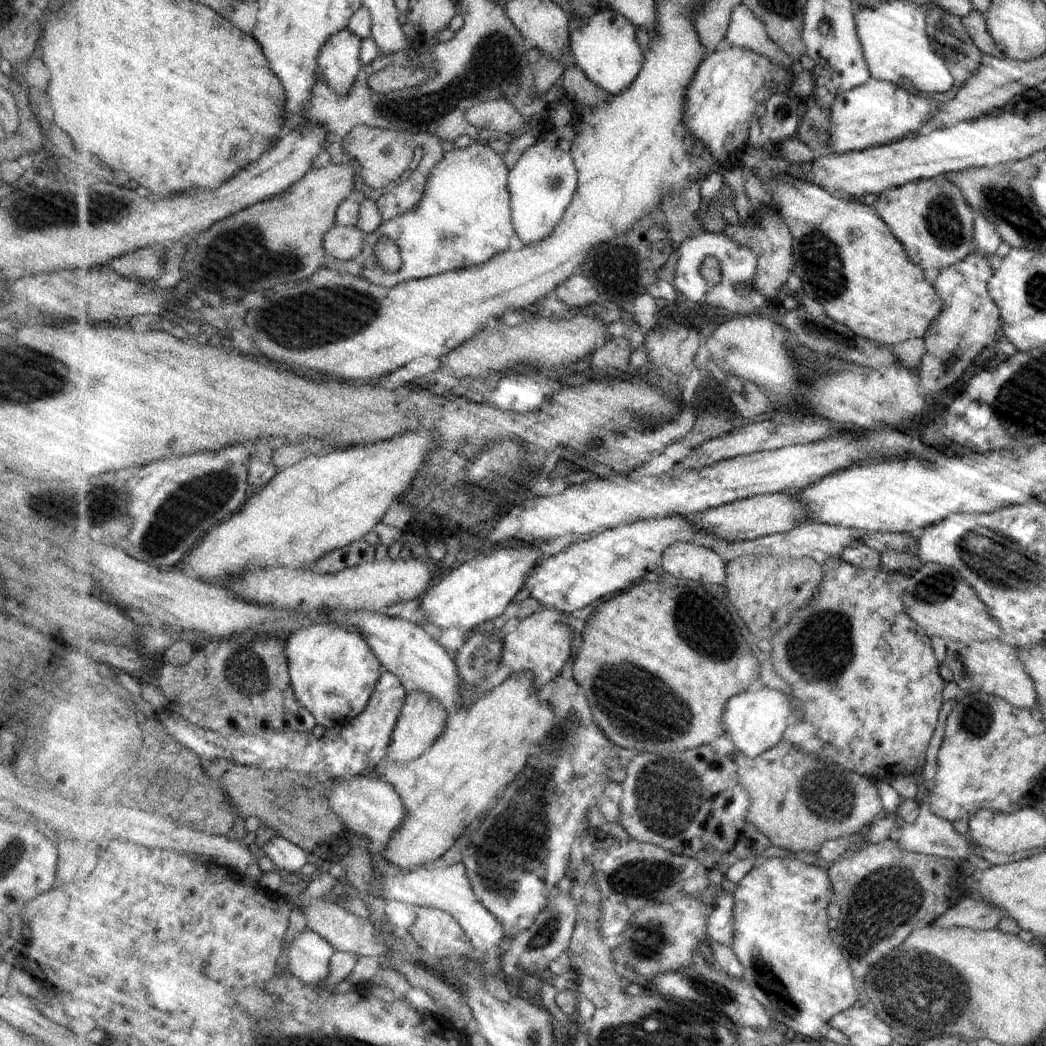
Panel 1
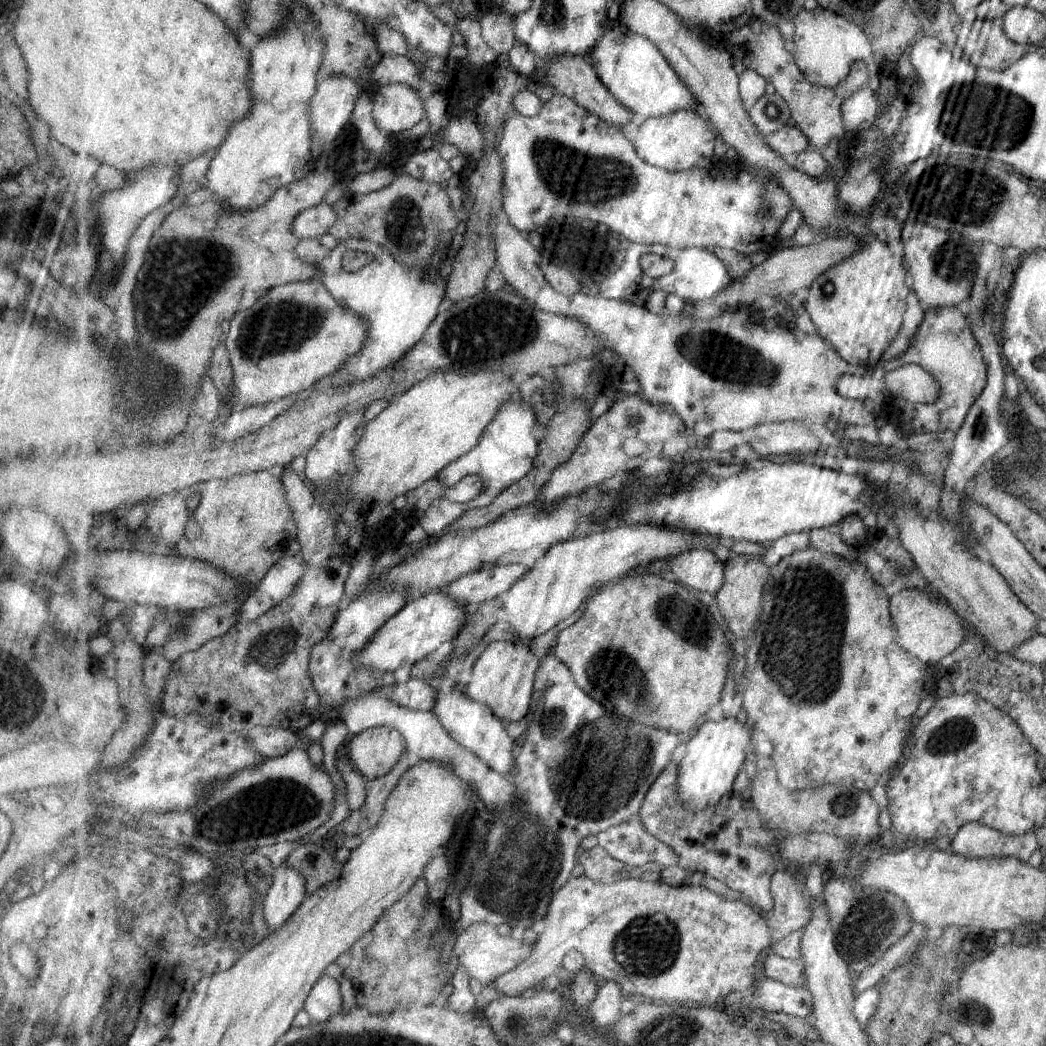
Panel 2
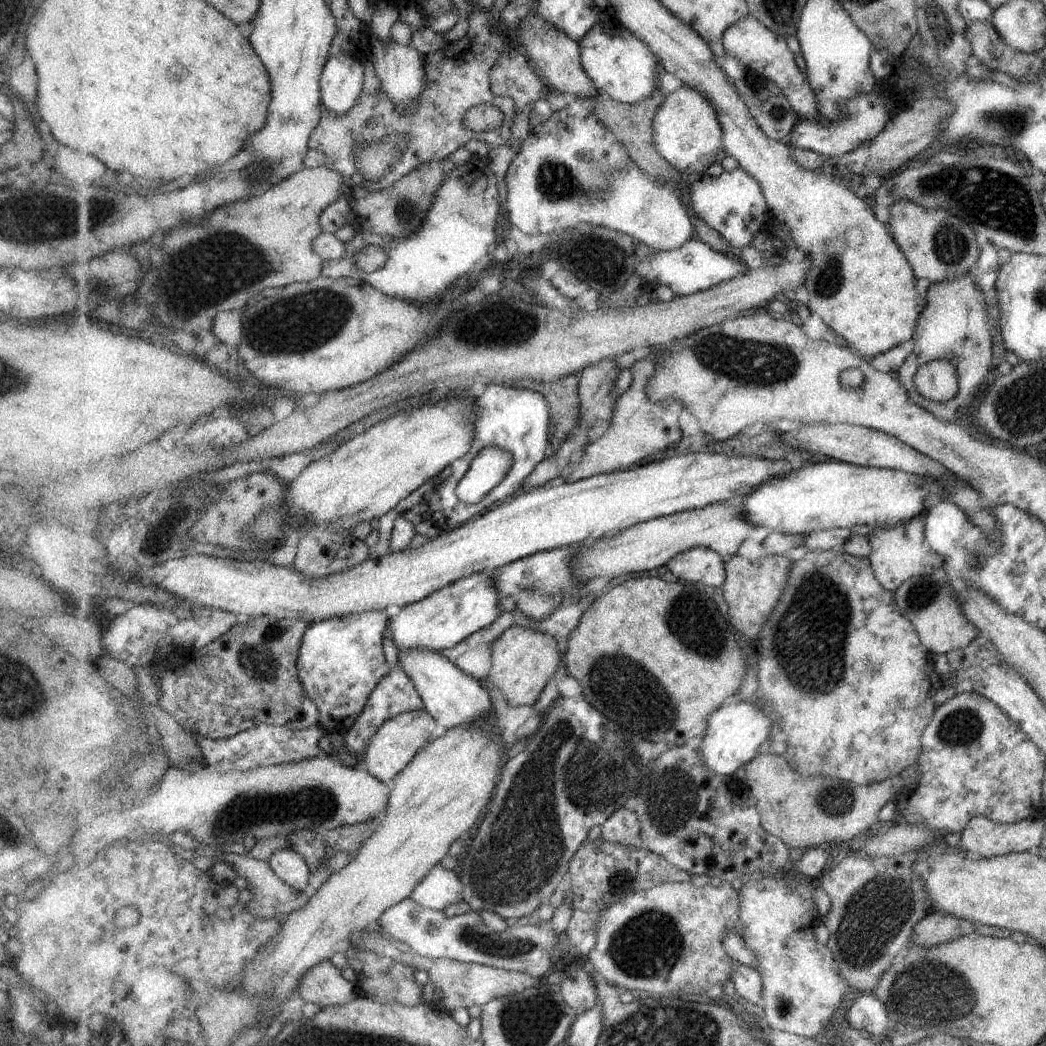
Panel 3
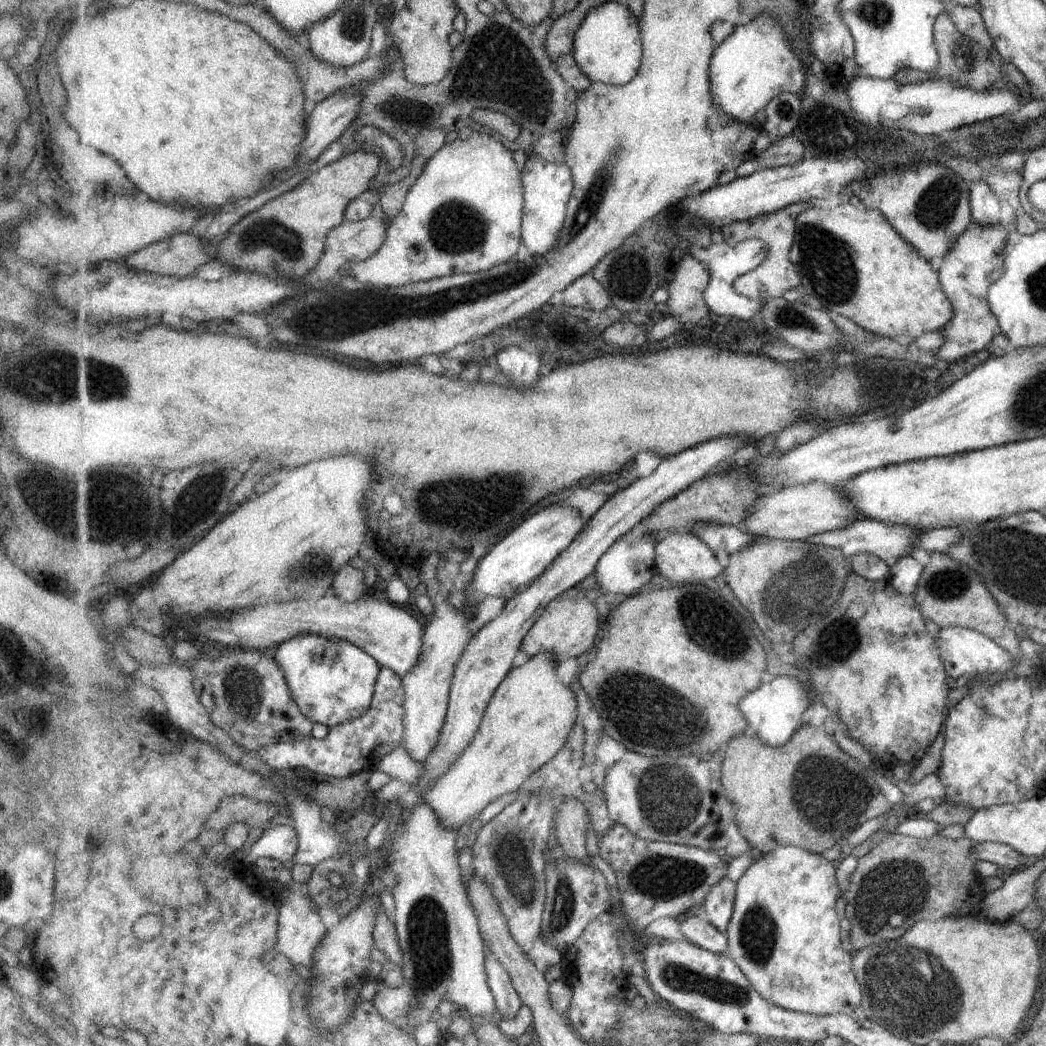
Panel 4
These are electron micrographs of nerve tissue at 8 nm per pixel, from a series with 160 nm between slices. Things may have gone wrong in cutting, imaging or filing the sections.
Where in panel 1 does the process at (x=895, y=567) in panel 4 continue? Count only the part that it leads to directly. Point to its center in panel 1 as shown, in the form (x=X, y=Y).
(x=1037, y=571)

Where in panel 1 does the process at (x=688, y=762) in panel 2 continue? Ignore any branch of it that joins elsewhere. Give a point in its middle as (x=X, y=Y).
(x=755, y=721)

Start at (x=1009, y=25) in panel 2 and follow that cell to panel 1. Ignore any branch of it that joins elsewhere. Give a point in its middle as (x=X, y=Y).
(x=1020, y=24)

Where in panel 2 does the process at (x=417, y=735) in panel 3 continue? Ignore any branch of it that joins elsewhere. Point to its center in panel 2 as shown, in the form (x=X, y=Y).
(x=375, y=753)

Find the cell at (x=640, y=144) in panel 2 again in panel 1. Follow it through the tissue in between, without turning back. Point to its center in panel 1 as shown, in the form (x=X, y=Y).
(x=722, y=101)

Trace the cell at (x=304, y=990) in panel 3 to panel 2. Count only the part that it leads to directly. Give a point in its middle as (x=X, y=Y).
(x=325, y=1003)

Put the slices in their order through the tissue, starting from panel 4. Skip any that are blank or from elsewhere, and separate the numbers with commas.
4, 1, 3, 2

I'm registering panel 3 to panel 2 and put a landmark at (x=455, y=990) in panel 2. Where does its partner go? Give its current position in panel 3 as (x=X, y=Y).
(x=455, y=990)

